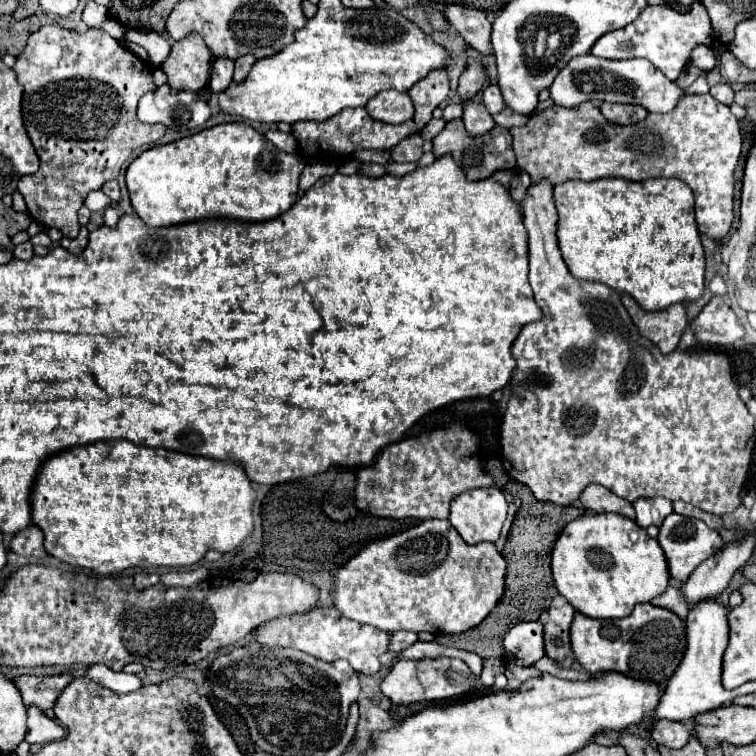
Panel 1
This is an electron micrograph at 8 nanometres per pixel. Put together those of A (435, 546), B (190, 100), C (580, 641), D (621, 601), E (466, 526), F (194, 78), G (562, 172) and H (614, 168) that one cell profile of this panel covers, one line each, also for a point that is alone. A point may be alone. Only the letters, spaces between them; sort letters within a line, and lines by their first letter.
A
B
C
D
E
F
G H

